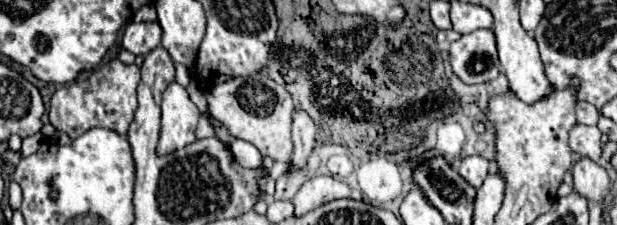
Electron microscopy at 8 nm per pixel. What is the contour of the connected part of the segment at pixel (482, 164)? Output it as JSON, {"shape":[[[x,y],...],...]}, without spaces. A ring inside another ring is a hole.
{"shape":[[[465,156],[465,158],[461,158],[457,170],[469,184],[479,188],[483,184],[485,176],[489,174],[489,160],[485,160],[483,156]]]}

